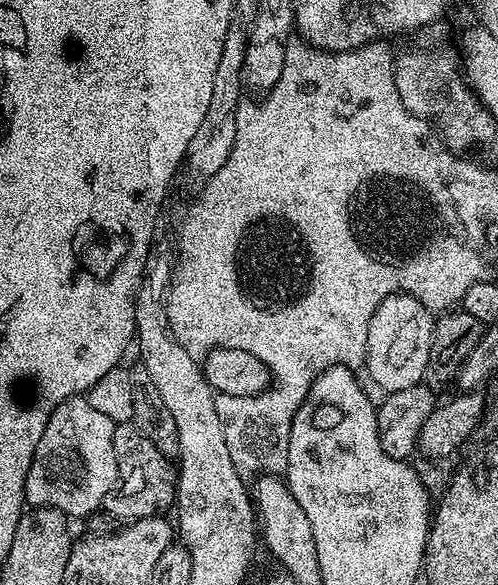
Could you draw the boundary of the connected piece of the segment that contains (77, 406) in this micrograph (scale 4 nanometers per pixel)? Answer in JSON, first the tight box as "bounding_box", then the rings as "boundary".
{"bounding_box":[23,396,117,519],"boundary":[[[80,396],[65,400],[49,416],[49,424],[45,424],[45,432],[41,436],[41,444],[37,444],[37,452],[33,456],[33,464],[29,464],[29,472],[23,497],[28,507],[52,506],[68,519],[83,518],[102,507],[109,488],[117,480],[117,460],[113,456],[113,432],[117,423],[109,420],[102,412],[97,412],[86,397]]]}

